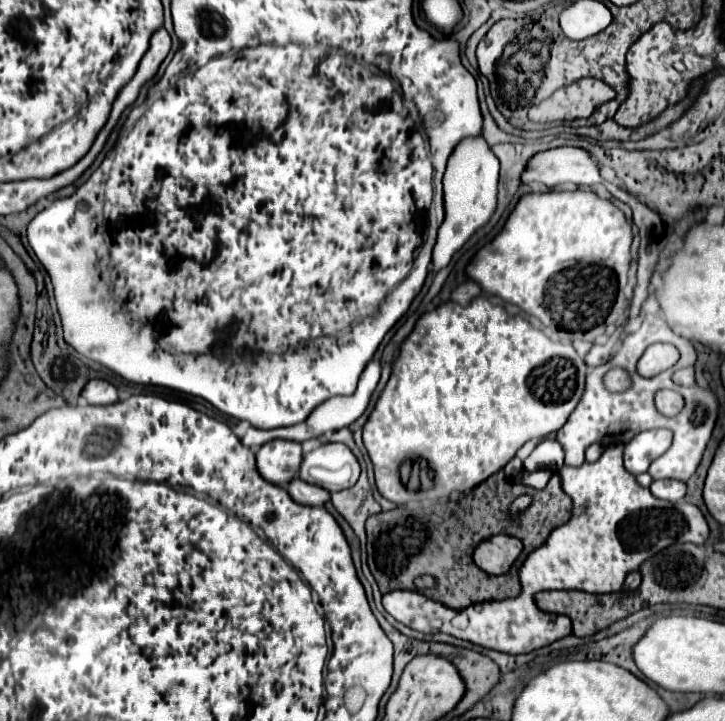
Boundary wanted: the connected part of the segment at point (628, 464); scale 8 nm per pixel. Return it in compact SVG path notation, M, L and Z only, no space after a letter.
M651 429L635 435L623 447L625 469L633 475L645 473L649 463L671 447L671 441L673 441L673 435L667 429Z

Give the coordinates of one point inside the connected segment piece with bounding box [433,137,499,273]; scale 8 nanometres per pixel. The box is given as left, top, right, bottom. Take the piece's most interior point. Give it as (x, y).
(470, 183)

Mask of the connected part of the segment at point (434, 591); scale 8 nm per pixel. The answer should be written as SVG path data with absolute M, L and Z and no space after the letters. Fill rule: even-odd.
M499 471L491 475L487 481L483 481L479 487L461 495L457 503L453 503L451 513L447 503L447 505L439 505L437 509L397 507L393 511L381 511L371 515L365 523L367 565L383 595L395 589L415 591L413 579L417 575L431 575L435 579L435 587L423 589L421 593L451 609L465 609L481 601L501 601L501 599L515 597L519 593L517 571L525 561L525 557L533 549L537 549L555 527L567 523L569 517L571 517L571 499L565 495L561 487L561 477L557 473L551 477L551 481L543 491L537 491L533 487L525 487L505 479L503 471ZM521 495L529 495L533 501L519 515L511 515L509 507ZM431 523L437 523L437 525L431 525ZM499 533L521 539L523 553L519 555L519 559L515 561L509 573L493 577L473 565L473 549L481 541Z

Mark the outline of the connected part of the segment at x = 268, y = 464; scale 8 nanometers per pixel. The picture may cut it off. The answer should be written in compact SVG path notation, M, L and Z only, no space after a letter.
M275 439L261 445L259 451L255 453L255 459L257 471L259 475L263 475L263 479L279 487L285 487L285 483L289 483L297 475L303 453L299 443Z

